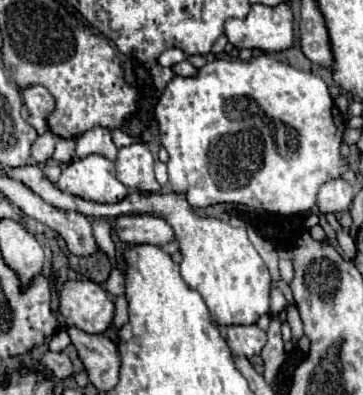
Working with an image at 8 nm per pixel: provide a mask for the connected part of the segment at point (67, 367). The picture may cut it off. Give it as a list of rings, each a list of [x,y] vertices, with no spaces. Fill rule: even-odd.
[[[48,351],[48,353],[44,355],[42,363],[44,363],[44,367],[48,367],[48,369],[52,371],[52,375],[54,375],[56,379],[70,377],[72,371],[74,371],[72,361],[70,361],[70,357],[68,357],[66,353],[52,353],[52,351]]]

